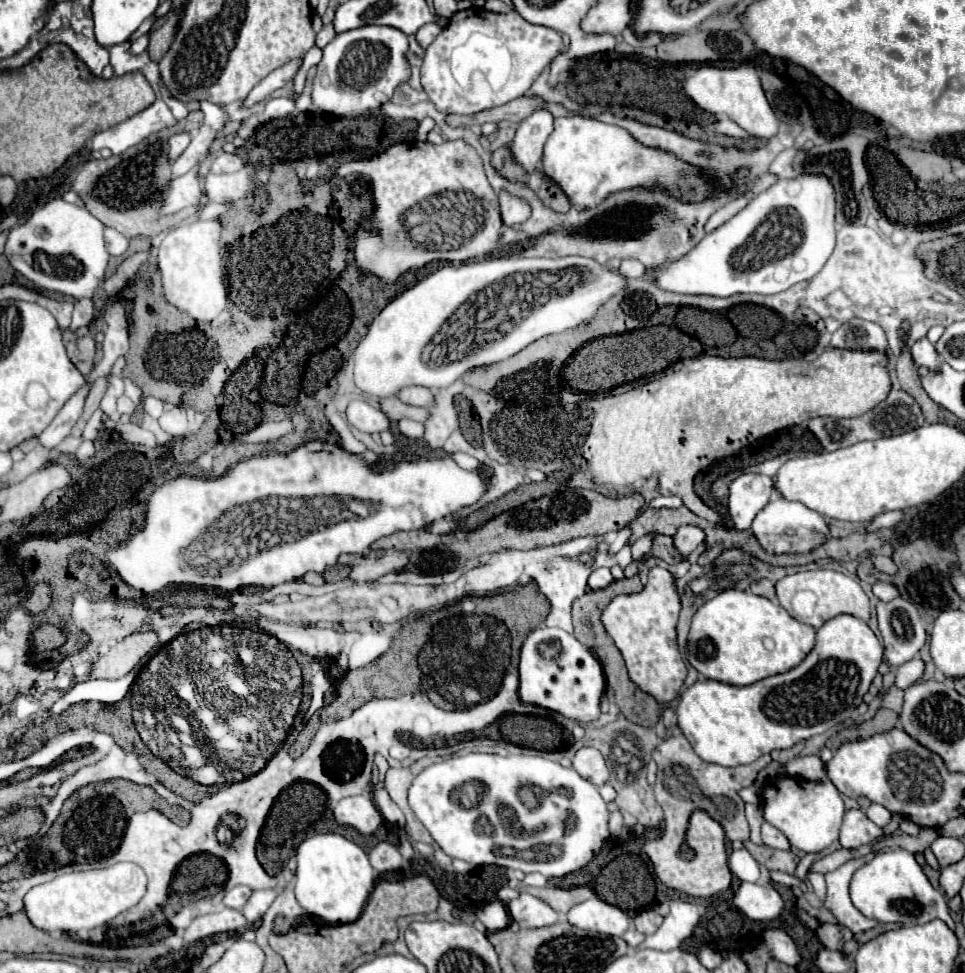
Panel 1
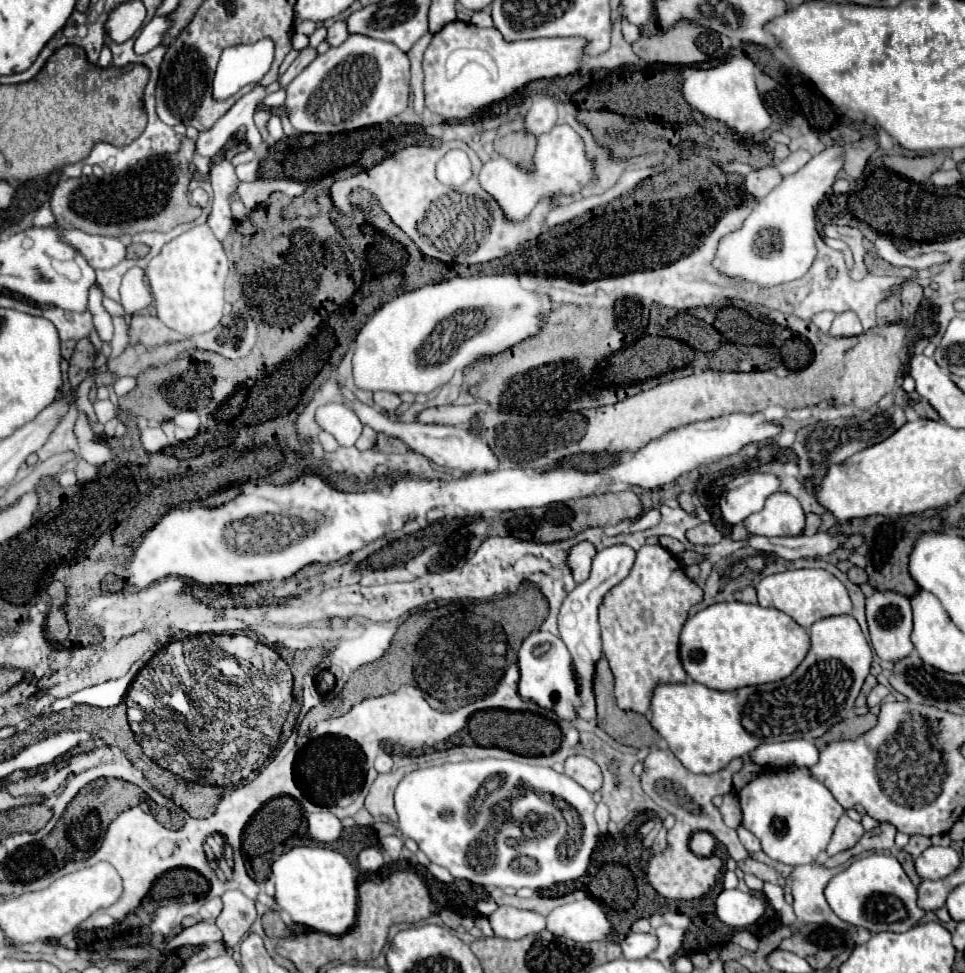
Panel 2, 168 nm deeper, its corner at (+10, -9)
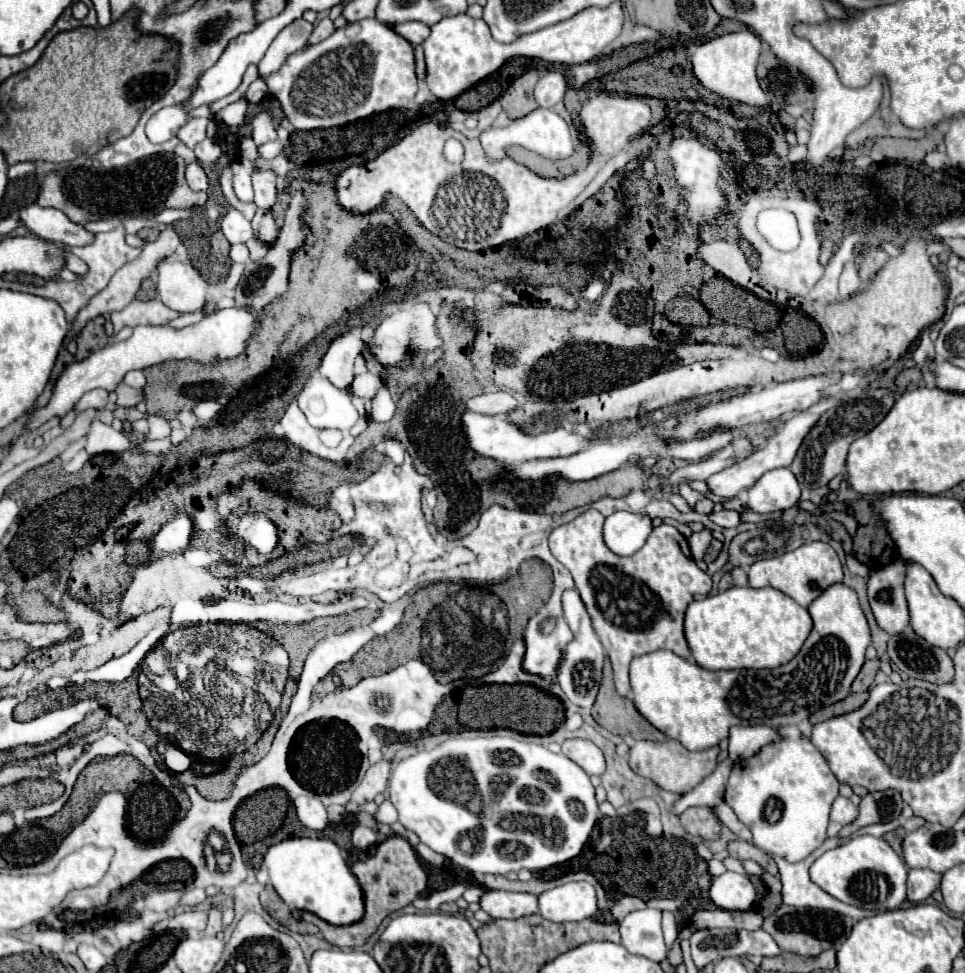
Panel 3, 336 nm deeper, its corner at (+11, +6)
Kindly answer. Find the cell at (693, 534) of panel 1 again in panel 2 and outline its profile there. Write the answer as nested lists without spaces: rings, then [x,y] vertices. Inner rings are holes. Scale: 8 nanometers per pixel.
[[[709,522],[699,524],[699,526],[691,528],[691,530],[687,530],[687,540],[689,540],[691,544],[713,546],[713,544],[721,542],[721,538],[723,538],[723,536],[721,536],[721,532],[719,532],[713,524],[709,524]]]

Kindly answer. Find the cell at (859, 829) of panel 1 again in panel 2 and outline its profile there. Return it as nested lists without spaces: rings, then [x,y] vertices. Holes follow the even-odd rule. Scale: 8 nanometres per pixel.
[[[843,814],[839,818],[839,822],[837,822],[833,838],[831,838],[825,852],[829,856],[835,856],[835,854],[839,854],[843,850],[849,850],[849,848],[853,848],[857,844],[857,840],[861,840],[863,834],[865,834],[865,828],[859,822],[853,822],[847,814]]]

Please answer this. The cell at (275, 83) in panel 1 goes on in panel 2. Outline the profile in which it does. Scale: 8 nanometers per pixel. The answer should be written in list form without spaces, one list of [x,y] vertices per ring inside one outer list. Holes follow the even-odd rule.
[[[305,48],[305,50],[301,50],[299,52],[299,56],[293,60],[293,64],[285,70],[285,74],[279,78],[279,86],[287,86],[309,62],[313,62],[313,58],[315,58],[317,54],[315,54],[315,48]]]

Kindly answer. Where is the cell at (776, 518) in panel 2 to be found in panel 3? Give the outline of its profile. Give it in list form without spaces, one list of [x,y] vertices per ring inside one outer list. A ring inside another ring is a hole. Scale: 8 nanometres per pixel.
[[[788,467],[764,473],[748,491],[748,507],[758,513],[784,511],[798,503],[800,485]]]

